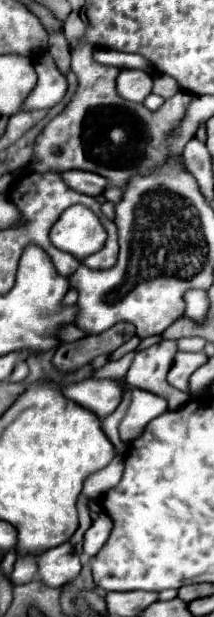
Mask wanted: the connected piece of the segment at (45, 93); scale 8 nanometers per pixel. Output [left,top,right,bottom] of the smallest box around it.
[22,54,68,112]

